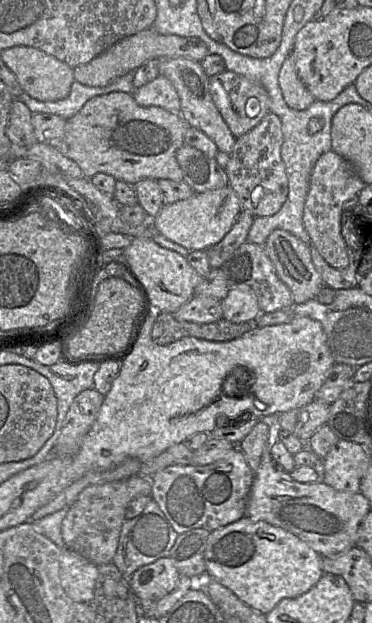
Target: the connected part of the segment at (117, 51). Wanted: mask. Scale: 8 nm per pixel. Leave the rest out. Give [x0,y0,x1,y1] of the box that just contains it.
[74,27,209,87]

